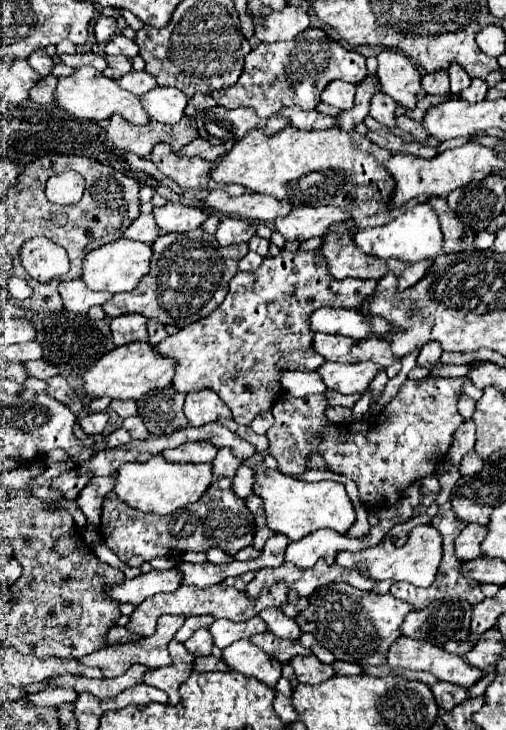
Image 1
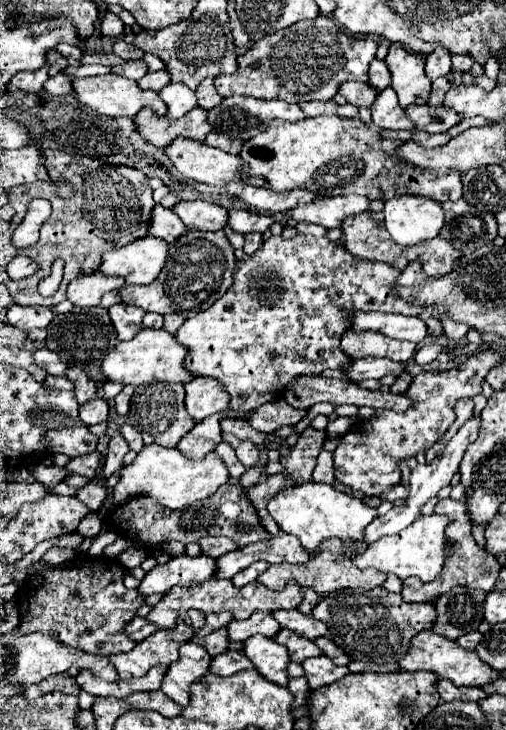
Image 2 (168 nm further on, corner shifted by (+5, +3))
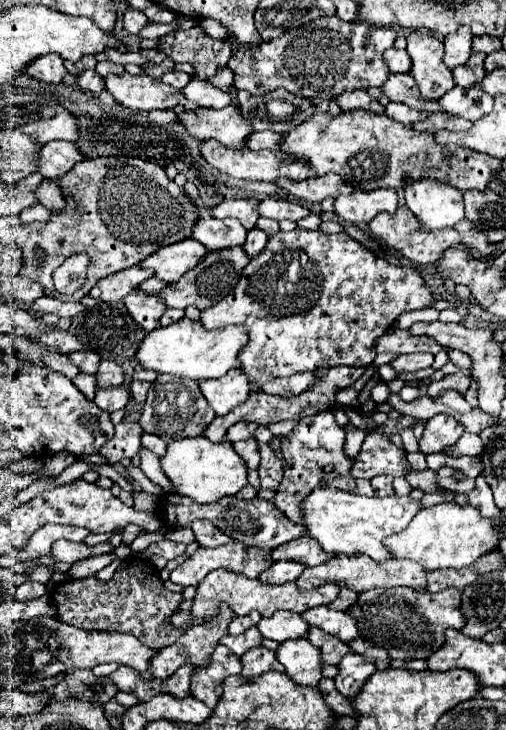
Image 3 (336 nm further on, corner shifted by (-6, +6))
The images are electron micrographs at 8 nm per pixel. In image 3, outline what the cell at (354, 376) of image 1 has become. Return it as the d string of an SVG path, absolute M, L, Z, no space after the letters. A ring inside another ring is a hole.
M400 354L396 360L390 362L390 366L394 368L396 374L402 374L402 372L416 372L428 368L432 366L432 362L434 362L432 354Z

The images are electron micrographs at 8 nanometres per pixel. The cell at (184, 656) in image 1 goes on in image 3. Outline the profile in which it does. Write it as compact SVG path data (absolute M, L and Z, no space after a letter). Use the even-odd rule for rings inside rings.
M218 644L212 652L210 664L206 668L196 668L196 676L192 676L192 696L208 708L214 708L222 694L222 680L226 676L238 676L240 670L240 658L226 646Z

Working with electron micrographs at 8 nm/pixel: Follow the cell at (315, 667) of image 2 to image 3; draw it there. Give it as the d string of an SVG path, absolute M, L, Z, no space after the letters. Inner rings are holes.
M358 654L344 656L344 660L340 660L338 664L338 674L334 678L336 690L346 698L352 698L360 690L360 686L372 676L374 670L376 670L374 662L366 660L364 656Z

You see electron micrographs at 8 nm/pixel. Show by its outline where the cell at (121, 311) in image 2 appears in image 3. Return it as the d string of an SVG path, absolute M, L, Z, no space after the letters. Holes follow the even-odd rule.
M134 290L130 292L126 298L124 298L124 304L130 312L130 316L136 320L136 324L144 330L144 332L152 332L158 322L160 322L160 316L164 314L166 306L164 302L154 296L154 294L144 294L140 290Z

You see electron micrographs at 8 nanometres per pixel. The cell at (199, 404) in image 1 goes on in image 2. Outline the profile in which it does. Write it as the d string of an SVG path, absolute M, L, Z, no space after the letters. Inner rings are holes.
M195 377L185 385L187 397L185 407L195 421L203 421L213 413L221 413L229 409L229 393L211 377Z

